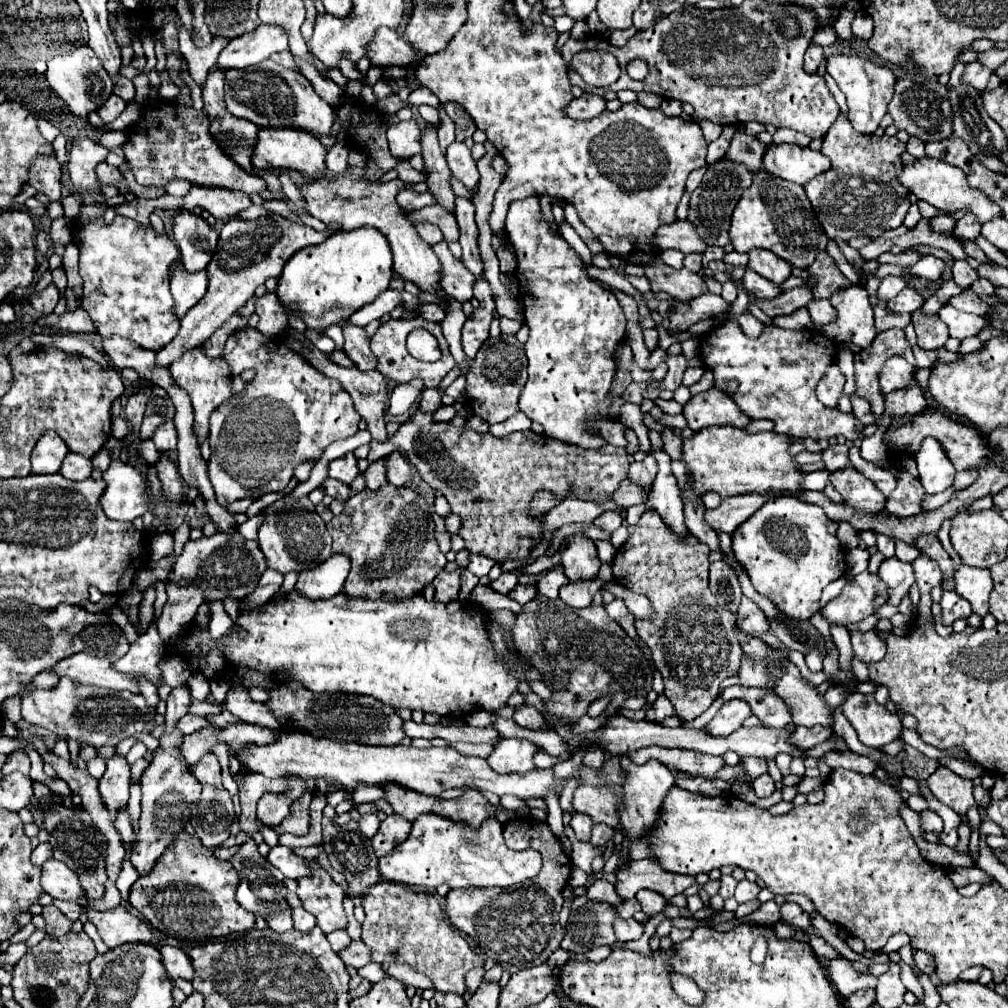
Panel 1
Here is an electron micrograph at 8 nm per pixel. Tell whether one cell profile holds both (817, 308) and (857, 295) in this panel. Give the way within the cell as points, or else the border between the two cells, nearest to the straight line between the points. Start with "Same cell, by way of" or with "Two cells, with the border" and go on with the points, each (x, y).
Two cells, with the border (819, 330), (820, 327), (830, 324), (836, 318), (835, 307), (831, 304), (831, 301), (829, 299)

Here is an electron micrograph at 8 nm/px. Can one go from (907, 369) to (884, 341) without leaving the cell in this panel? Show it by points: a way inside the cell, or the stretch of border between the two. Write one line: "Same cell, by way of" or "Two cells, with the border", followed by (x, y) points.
Two cells, with the border (884, 397), (880, 391), (878, 375), (883, 369), (885, 362), (893, 356), (900, 356), (913, 363)

